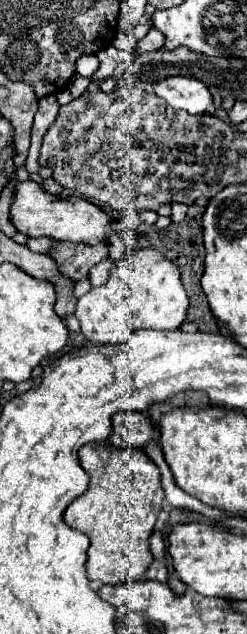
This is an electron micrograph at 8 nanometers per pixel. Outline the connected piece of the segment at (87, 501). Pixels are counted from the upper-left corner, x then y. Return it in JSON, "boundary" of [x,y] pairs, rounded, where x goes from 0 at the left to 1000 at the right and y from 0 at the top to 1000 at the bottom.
{"boundary":[[[344,700],[320,710],[320,726],[328,735],[352,741],[368,760],[352,776],[271,798],[255,817],[271,830],[352,842],[368,852],[368,861],[352,868],[352,909],[368,915],[409,915],[417,921],[506,921],[538,915],[579,915],[603,890],[619,886],[619,874],[603,868],[603,845],[660,795],[644,738],[571,707],[466,707],[449,700]]]}

